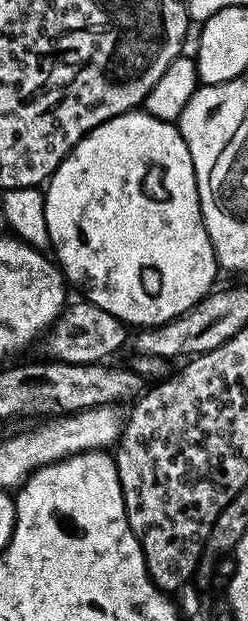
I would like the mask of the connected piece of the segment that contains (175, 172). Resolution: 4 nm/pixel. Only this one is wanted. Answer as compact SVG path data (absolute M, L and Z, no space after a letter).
M132 110L97 126L88 136L81 138L81 142L77 142L77 146L59 163L50 180L46 181L44 210L45 226L48 227L50 240L49 248L68 285L75 287L76 284L84 292L82 295L88 301L99 306L101 310L108 311L126 326L136 324L134 327L142 330L176 320L178 316L201 303L207 297L207 293L216 287L215 275L220 275L221 269L201 214L193 158L189 154L189 146L185 142L185 138L170 120L150 116L146 110Z

